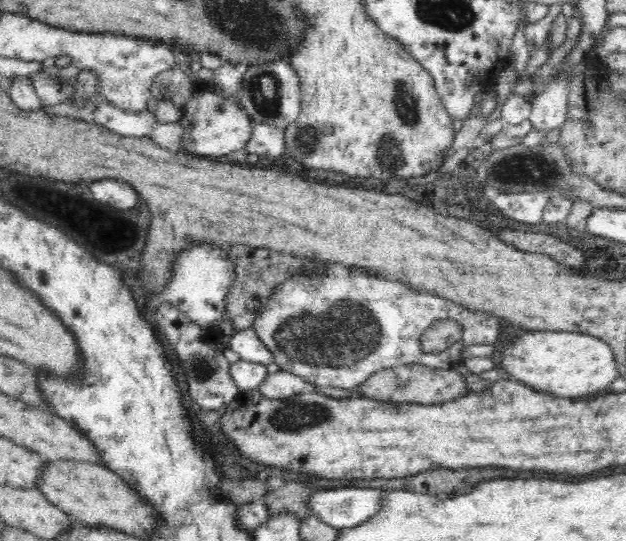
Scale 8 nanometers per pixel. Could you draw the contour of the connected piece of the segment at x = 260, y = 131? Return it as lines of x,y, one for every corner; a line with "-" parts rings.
252,121
252,133
244,148
251,154
277,158
286,152
284,129

